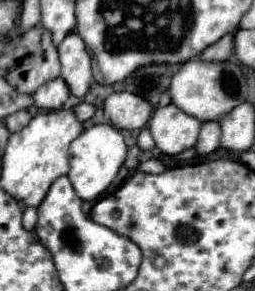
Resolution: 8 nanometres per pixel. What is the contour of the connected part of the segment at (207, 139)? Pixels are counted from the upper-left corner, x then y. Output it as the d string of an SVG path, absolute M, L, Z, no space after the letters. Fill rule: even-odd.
M205 122L201 126L201 134L195 144L197 156L209 156L211 152L215 152L219 148L219 138L221 138L219 122Z

